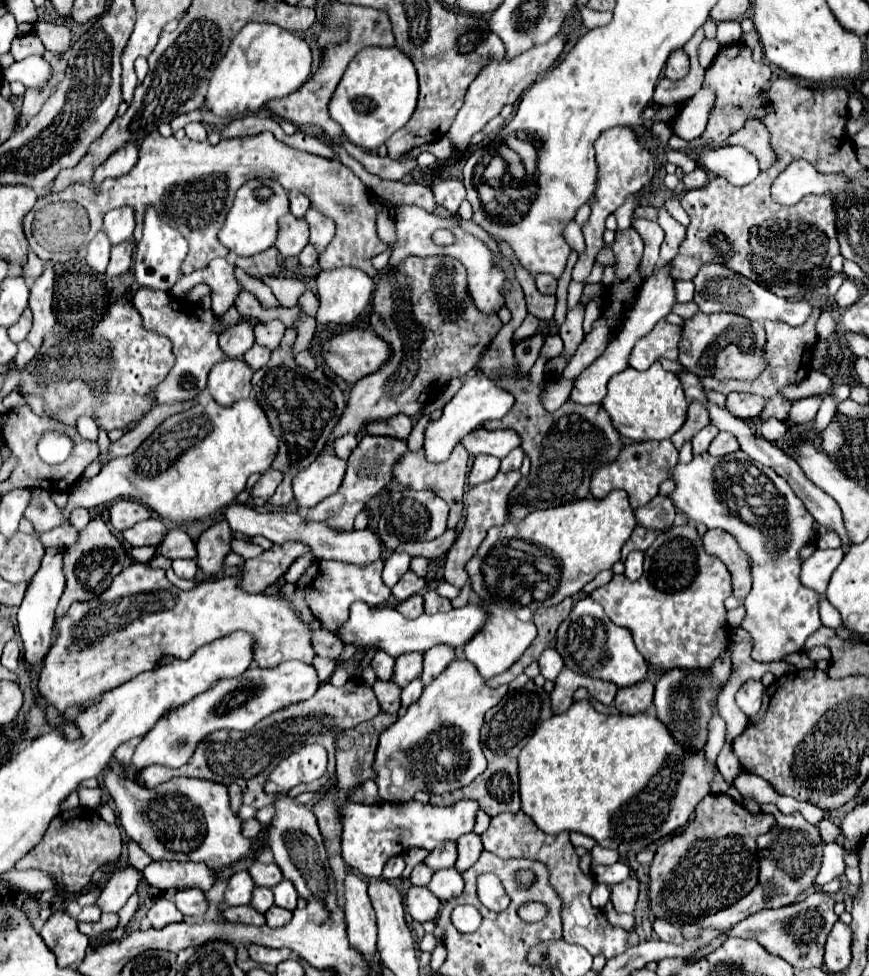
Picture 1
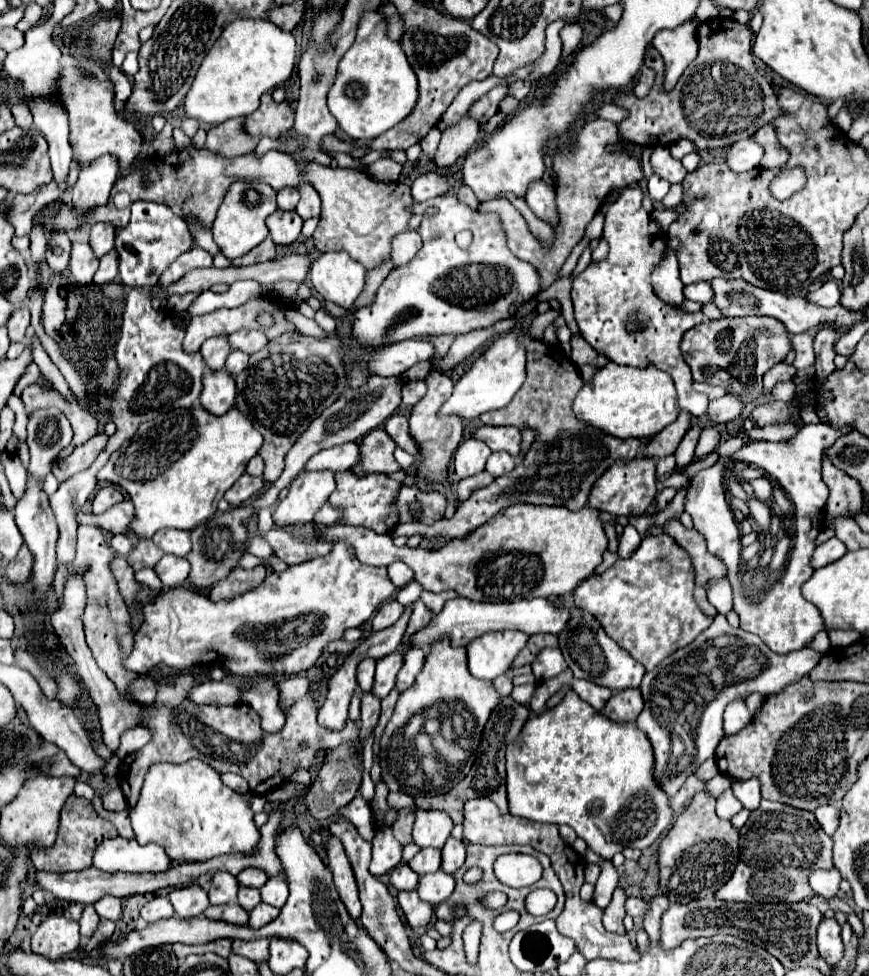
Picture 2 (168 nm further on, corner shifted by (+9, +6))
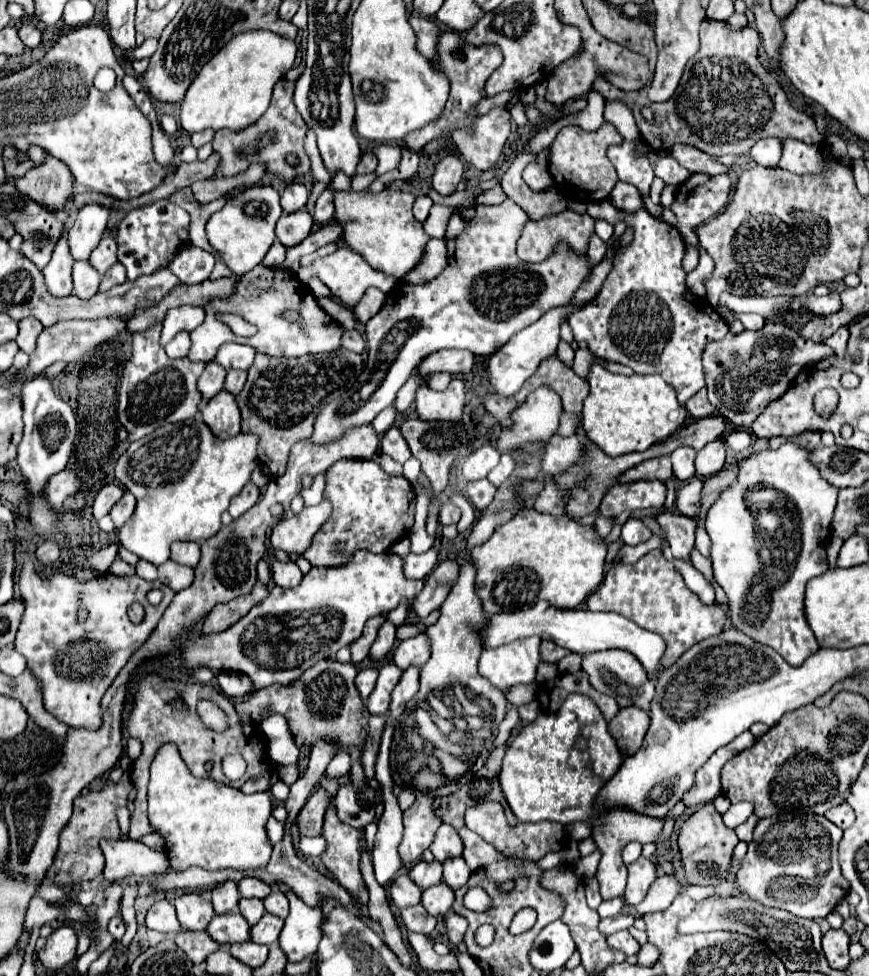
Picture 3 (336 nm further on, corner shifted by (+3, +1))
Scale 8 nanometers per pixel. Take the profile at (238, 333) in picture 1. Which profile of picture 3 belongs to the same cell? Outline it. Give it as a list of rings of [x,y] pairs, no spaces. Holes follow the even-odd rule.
[[[209,362],[205,366],[205,372],[201,374],[199,382],[197,382],[197,390],[201,394],[201,398],[207,402],[211,400],[215,394],[219,394],[223,390],[223,380],[225,380],[225,370],[221,370],[221,366],[215,366],[215,362]]]

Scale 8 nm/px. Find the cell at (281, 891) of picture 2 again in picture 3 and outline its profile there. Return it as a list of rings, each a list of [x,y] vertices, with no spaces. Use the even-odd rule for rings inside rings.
[[[273,890],[263,902],[265,902],[265,910],[273,916],[285,918],[289,914],[289,900],[279,890]]]

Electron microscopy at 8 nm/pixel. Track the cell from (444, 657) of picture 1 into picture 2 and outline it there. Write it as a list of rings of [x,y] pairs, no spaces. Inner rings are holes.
[[[409,649],[405,653],[405,663],[403,663],[403,667],[401,667],[399,675],[397,675],[397,683],[395,683],[395,687],[399,691],[405,691],[405,689],[409,689],[413,685],[415,677],[419,675],[419,671],[425,665],[425,657],[427,657],[427,653],[423,649]]]

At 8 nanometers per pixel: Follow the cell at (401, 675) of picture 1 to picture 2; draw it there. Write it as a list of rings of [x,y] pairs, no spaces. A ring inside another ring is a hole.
[[[395,651],[395,653],[389,653],[387,657],[379,659],[377,661],[377,679],[375,679],[375,685],[373,685],[373,691],[377,697],[385,697],[393,687],[395,687],[395,679],[397,679],[397,673],[403,665],[403,653],[401,651]]]

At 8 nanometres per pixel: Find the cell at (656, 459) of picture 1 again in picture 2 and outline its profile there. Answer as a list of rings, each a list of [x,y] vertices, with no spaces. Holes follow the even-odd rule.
[[[637,455],[635,459],[629,459],[629,461],[617,461],[593,485],[591,495],[589,495],[589,505],[599,509],[599,511],[613,513],[617,517],[621,517],[621,515],[625,515],[625,517],[643,515],[647,511],[647,507],[653,503],[655,493],[657,493],[655,469],[657,469],[657,461],[653,457]]]

